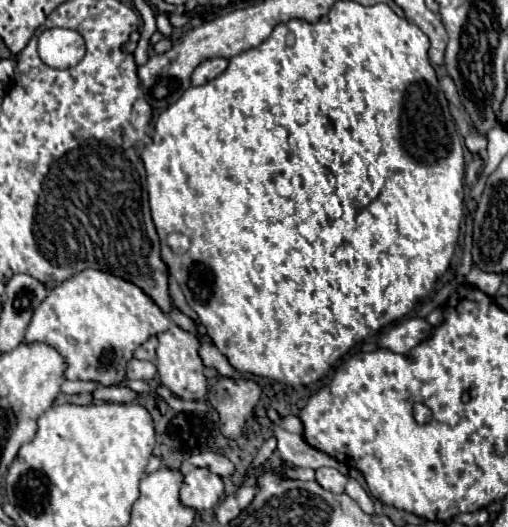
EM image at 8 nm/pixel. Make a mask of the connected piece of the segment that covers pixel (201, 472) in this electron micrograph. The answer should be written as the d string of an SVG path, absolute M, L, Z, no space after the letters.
M191 468L185 474L181 486L181 502L195 510L213 508L223 496L223 480L221 476L209 472L207 468Z

